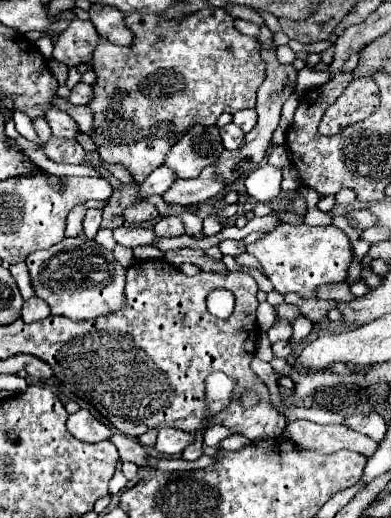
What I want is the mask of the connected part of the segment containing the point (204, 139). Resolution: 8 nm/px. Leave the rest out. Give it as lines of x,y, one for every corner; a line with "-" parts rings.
194,126
172,146
164,166
168,166
176,178
196,178
208,164
220,158
222,150
218,126

